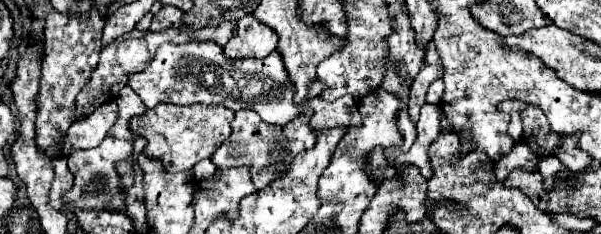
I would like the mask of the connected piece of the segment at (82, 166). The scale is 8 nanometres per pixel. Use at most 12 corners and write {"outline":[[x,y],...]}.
{"outline":[[113,137],[75,151],[69,169],[75,185],[65,205],[105,209],[121,193],[117,161],[133,145]]}

